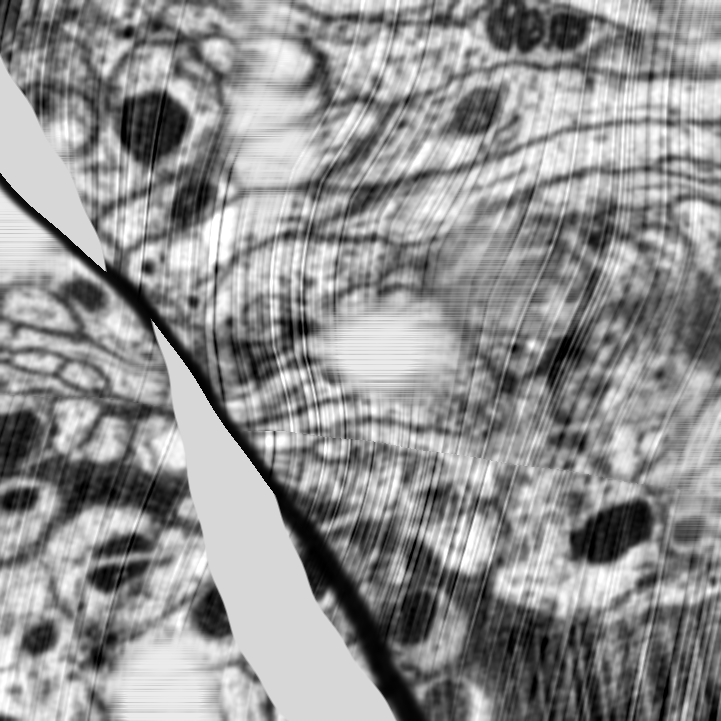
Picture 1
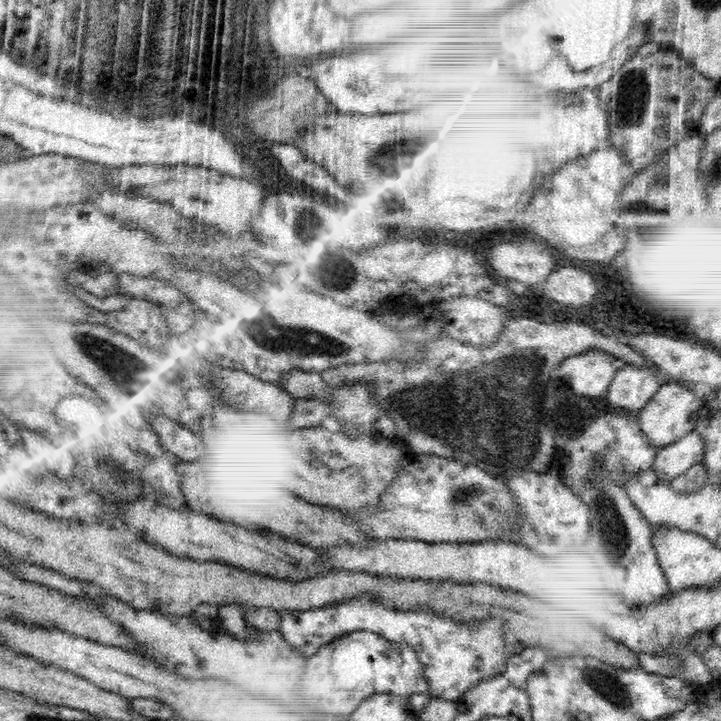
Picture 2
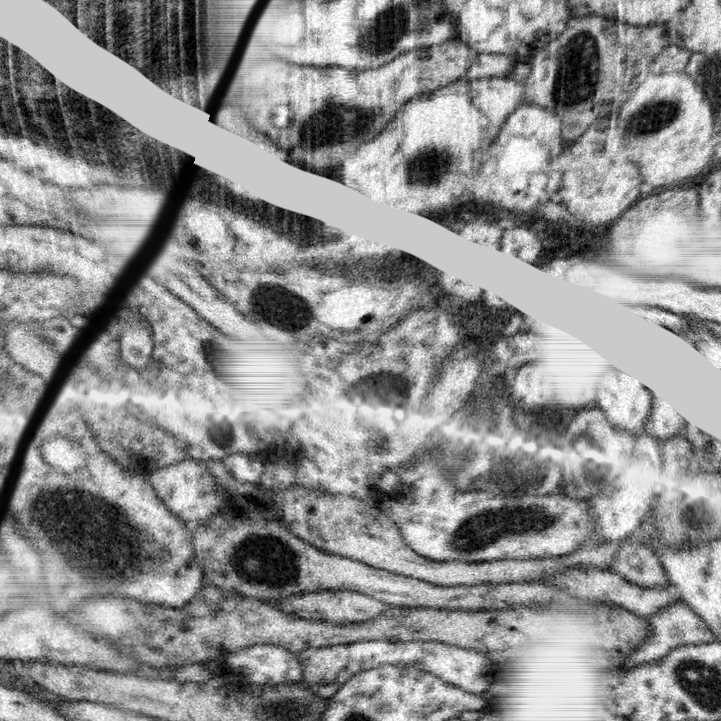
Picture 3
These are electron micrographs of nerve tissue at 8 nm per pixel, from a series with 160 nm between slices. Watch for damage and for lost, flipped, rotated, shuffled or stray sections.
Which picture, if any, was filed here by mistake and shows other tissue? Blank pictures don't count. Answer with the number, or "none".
none

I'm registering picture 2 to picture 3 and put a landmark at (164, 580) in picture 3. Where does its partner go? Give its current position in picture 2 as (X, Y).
(177, 534)

